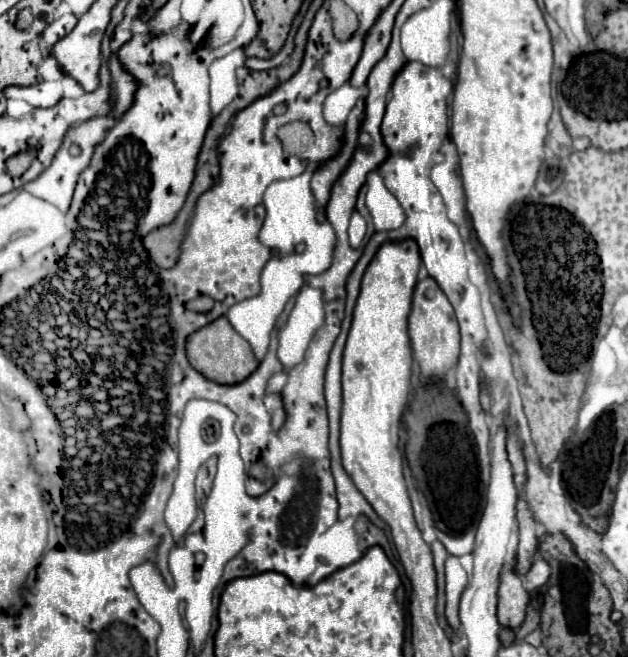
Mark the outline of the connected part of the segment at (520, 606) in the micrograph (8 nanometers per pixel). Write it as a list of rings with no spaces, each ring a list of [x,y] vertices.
[[[513,563],[501,573],[501,585],[499,585],[499,607],[497,617],[501,627],[517,631],[525,621],[525,609],[527,609],[529,595],[523,589],[521,577],[515,577]]]

